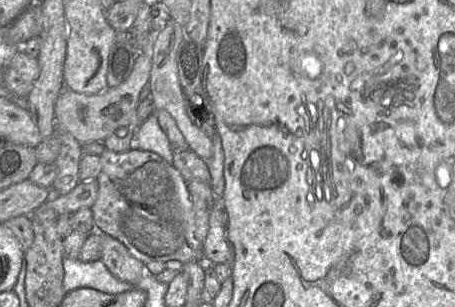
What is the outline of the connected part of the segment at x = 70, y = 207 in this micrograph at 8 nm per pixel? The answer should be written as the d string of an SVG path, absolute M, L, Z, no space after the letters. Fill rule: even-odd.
M97 180L80 181L70 193L45 203L58 215L75 213L81 208L91 208L98 197L98 190Z

